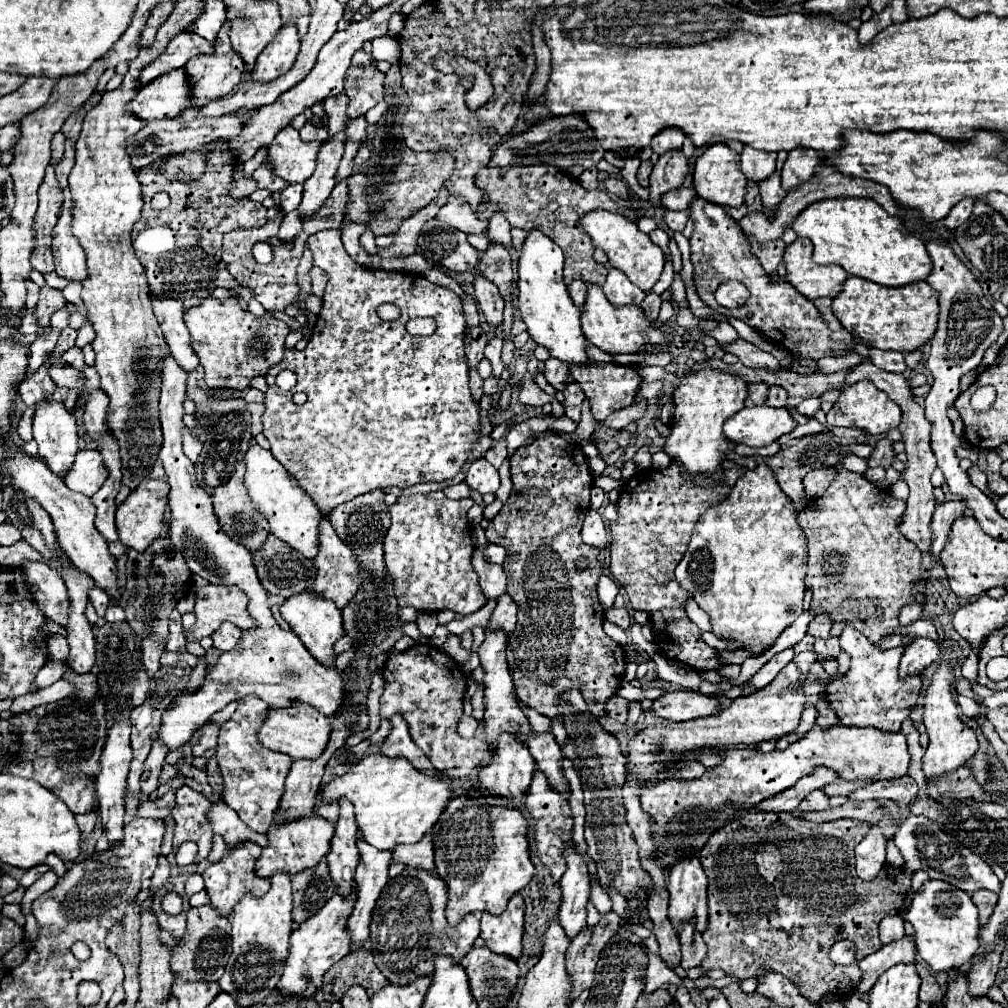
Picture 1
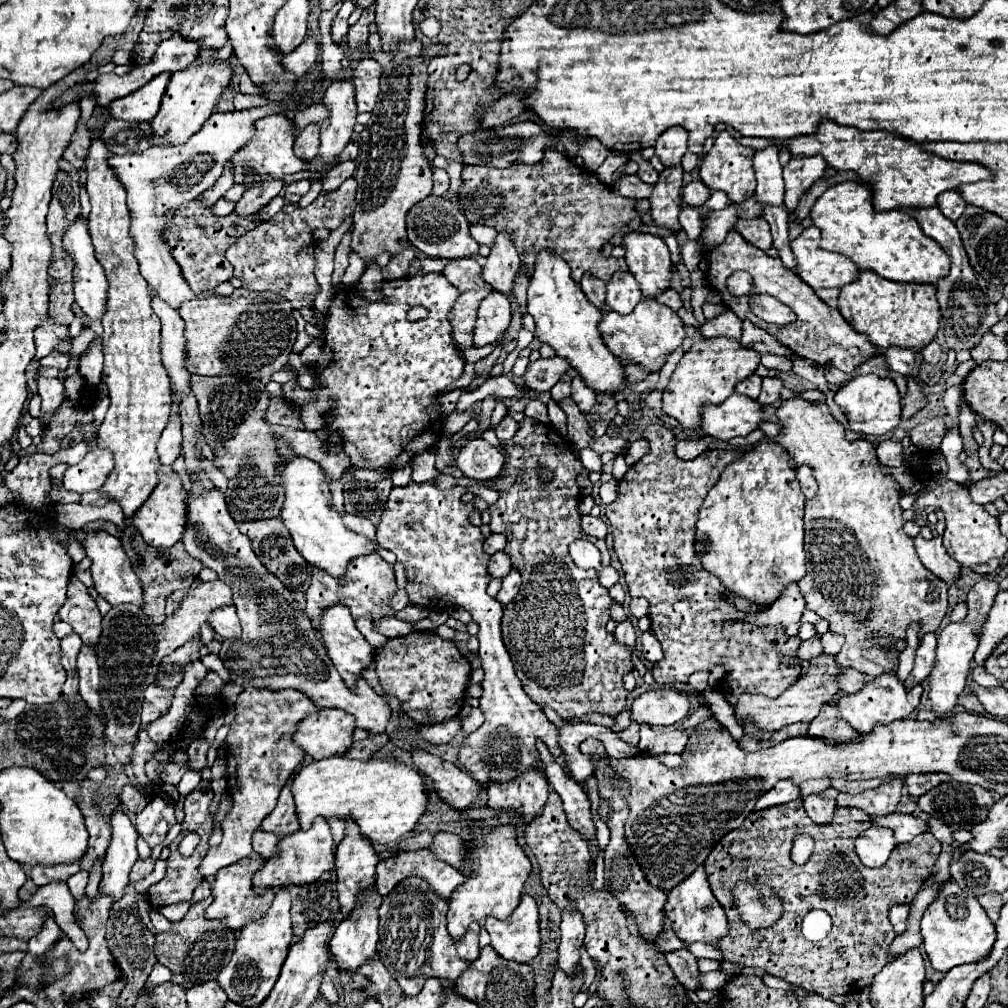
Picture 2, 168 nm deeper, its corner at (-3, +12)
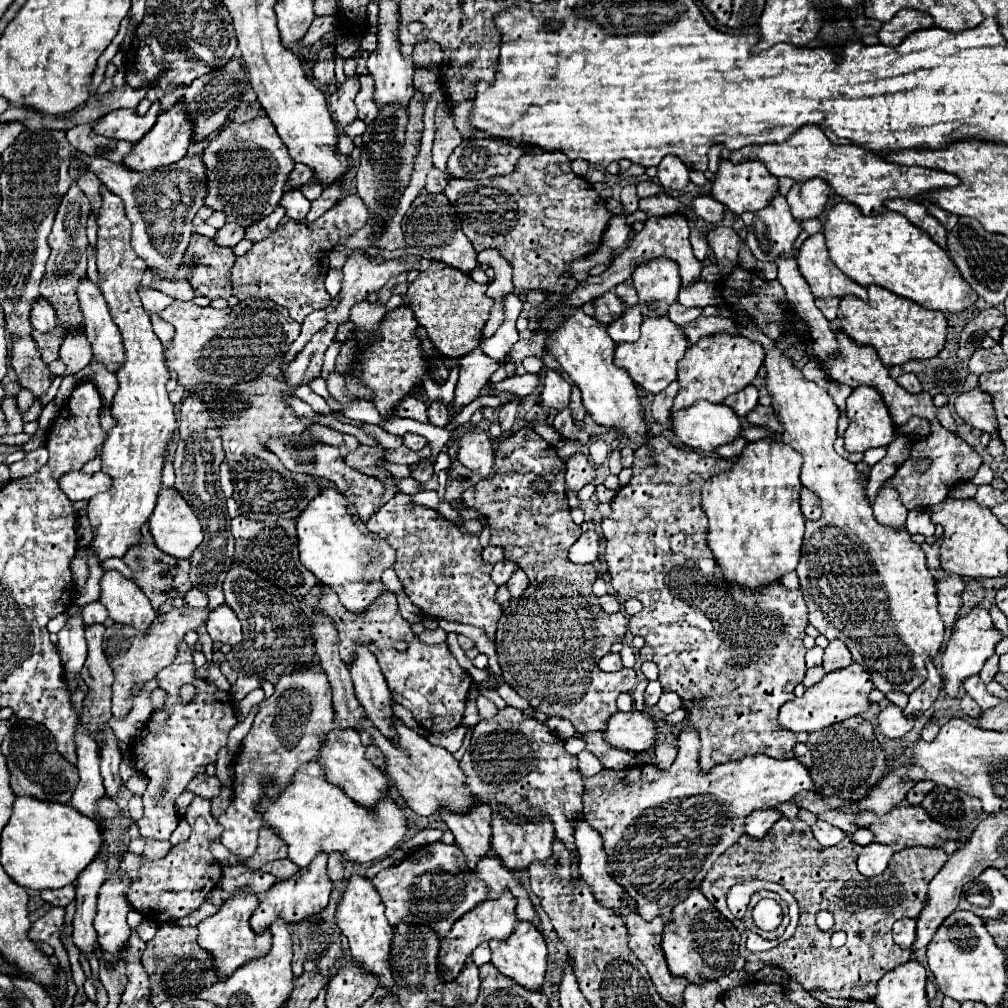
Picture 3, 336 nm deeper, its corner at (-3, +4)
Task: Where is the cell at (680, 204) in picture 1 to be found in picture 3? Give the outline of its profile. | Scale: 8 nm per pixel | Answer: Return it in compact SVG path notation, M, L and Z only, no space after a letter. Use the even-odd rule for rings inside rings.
M696 197L692 203L692 211L702 217L706 223L720 223L724 219L724 205L712 197Z

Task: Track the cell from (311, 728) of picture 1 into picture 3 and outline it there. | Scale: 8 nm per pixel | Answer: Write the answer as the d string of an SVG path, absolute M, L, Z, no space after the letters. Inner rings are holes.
M334 729L332 733L328 733L324 741L324 749L320 749L318 761L324 765L326 779L332 785L340 787L352 801L356 801L364 809L374 809L378 801L382 801L384 797L390 797L390 783L386 775L364 757L364 753L366 753L366 747L362 745L358 731Z

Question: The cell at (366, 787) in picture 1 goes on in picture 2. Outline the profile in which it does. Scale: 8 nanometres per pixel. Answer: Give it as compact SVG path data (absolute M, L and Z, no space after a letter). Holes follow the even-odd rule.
M328 757L312 761L296 775L292 793L302 829L308 829L318 815L326 819L332 815L340 819L352 817L372 843L392 843L408 837L430 801L424 775L394 757L370 757L368 761Z

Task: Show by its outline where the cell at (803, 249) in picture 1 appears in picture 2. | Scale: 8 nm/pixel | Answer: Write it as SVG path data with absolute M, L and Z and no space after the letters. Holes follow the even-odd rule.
M806 227L794 241L792 253L796 257L796 273L812 289L844 287L858 277L858 267L844 255L824 251L818 245L820 229Z

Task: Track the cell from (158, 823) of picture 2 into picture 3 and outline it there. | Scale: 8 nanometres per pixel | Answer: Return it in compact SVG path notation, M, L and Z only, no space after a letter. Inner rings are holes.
M180 641L176 659L156 675L158 687L166 691L164 707L156 709L150 715L150 719L146 721L146 727L132 741L132 747L130 747L136 771L148 777L148 787L142 795L144 815L138 821L142 837L170 839L170 833L178 825L178 815L174 809L176 797L180 797L180 793L186 791L188 783L198 773L206 773L206 767L210 763L216 763L218 751L226 747L228 743L230 729L238 723L230 693L220 691L216 685L196 677L192 653L194 651L184 641ZM184 683L196 685L198 697L194 703L188 703L188 705L180 703L178 689Z

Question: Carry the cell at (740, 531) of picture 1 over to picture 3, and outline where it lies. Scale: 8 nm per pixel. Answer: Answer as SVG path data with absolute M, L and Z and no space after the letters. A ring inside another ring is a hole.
M774 435L770 439L748 443L730 471L714 475L704 483L700 505L710 523L708 547L712 549L724 577L738 583L740 587L758 589L760 585L770 585L784 573L796 569L804 537L804 517L800 517L798 501L802 489L800 471L802 455L780 441L780 435Z

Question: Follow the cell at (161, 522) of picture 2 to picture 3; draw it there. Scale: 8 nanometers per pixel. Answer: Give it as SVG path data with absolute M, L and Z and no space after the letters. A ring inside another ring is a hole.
M162 489L160 491L156 509L150 517L150 531L154 535L156 547L172 557L178 557L178 559L190 559L192 553L196 551L196 547L204 539L200 519L196 517L196 513L190 509L190 505L182 499L182 495L176 489Z

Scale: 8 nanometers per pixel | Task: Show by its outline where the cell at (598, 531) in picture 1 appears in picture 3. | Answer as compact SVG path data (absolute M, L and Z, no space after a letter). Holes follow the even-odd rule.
M586 531L580 535L580 539L572 545L570 549L570 561L572 563L594 563L598 561L598 549L600 549L600 539L594 531Z

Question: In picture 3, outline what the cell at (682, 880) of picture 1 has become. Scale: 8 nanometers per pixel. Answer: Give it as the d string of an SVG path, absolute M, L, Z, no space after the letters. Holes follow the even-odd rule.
M694 889L688 899L678 903L672 913L672 925L664 927L662 949L668 961L668 969L674 977L686 977L690 983L716 981L732 973L734 963L738 959L740 933L736 927L700 893Z

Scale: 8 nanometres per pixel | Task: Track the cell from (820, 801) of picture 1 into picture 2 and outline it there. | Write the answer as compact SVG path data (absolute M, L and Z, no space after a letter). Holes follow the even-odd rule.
M814 793L814 795L804 797L802 801L804 801L804 809L806 809L808 817L812 821L816 821L818 825L824 825L824 823L828 823L832 819L834 809L836 809L836 801L834 799L826 799L826 797Z

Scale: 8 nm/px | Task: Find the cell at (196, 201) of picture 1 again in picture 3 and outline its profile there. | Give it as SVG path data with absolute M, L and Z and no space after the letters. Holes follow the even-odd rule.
M192 235L188 255L194 255L198 263L192 263L190 285L196 295L208 299L228 299L232 295L230 269L236 261L232 249L220 249L210 237Z

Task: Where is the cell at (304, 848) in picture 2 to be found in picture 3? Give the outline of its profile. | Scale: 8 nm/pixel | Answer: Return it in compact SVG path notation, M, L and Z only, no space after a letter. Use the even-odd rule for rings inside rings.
M318 853L318 857L308 867L300 869L300 873L296 873L296 877L276 883L264 895L264 901L254 911L254 915L250 919L252 931L254 933L264 933L276 919L282 919L284 923L294 925L294 923L306 921L310 915L316 915L320 911L324 911L324 907L328 905L328 899L330 899L330 891L332 891L332 881L326 875L326 861L328 861L328 855Z

